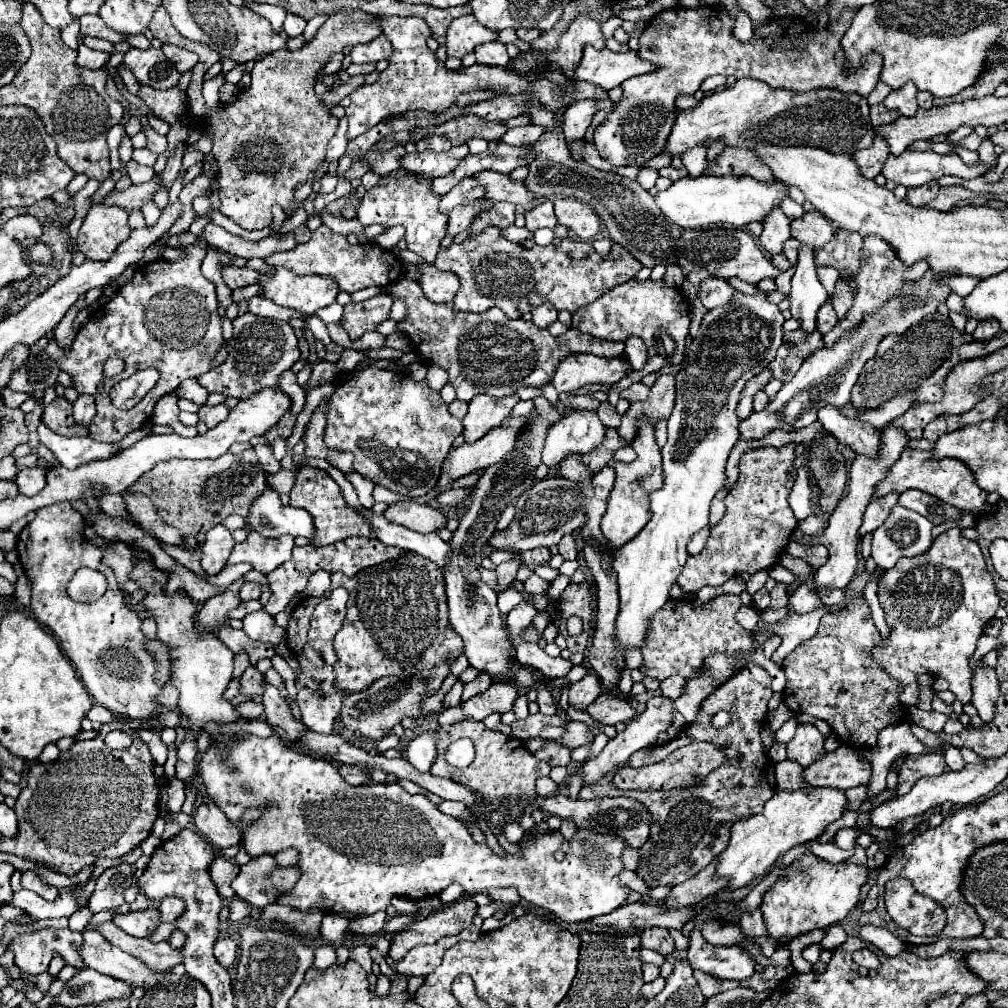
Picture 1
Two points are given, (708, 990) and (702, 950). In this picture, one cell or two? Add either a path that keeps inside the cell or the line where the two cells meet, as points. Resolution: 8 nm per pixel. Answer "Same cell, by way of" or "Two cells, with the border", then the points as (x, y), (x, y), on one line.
Two cells, with the border (693, 969), (699, 969), (700, 971), (705, 972), (705, 974), (716, 976), (716, 979), (727, 979), (739, 982)

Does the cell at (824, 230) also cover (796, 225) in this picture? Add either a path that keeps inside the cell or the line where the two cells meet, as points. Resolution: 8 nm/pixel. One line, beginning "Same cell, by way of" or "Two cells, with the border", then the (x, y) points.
Same cell, by way of (801, 226)

